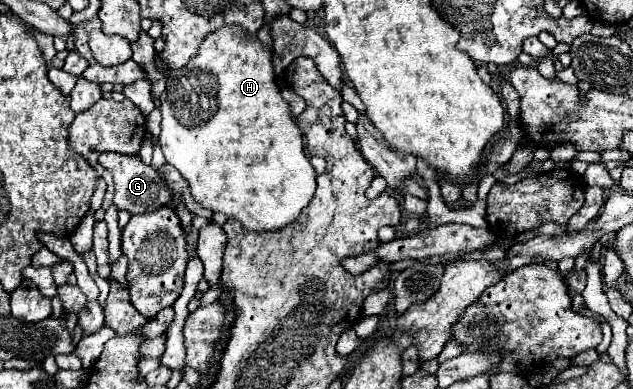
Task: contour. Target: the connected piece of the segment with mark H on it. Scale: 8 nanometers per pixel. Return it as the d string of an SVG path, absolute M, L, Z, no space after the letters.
M223 27L215 33L209 33L205 37L205 41L199 47L197 57L185 67L185 69L175 69L169 71L167 75L167 89L163 91L163 95L159 97L159 105L161 105L161 135L159 135L159 143L163 149L163 155L167 159L167 163L171 163L187 181L189 181L189 189L193 199L203 205L205 209L211 209L213 213L223 213L229 219L235 219L243 225L243 229L247 231L257 231L257 233L265 233L265 231L279 231L287 225L297 223L301 211L309 205L309 201L315 195L315 169L309 161L309 157L305 155L303 149L303 135L289 111L289 105L283 101L283 97L279 95L279 89L275 85L275 73L273 73L273 63L271 63L271 51L265 49L257 37L243 33L243 29L239 27Z

